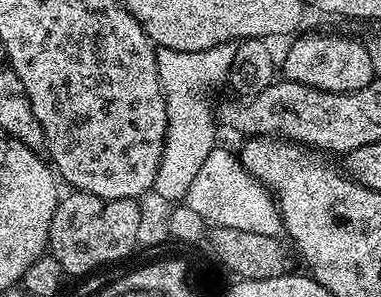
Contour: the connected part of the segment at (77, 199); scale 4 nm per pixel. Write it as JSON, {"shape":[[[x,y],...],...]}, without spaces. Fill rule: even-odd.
{"shape":[[[69,191],[58,200],[49,228],[48,252],[61,265],[65,275],[84,278],[108,261],[121,261],[132,249],[138,248],[136,235],[140,221],[140,207],[131,199],[100,201],[90,193]]]}

